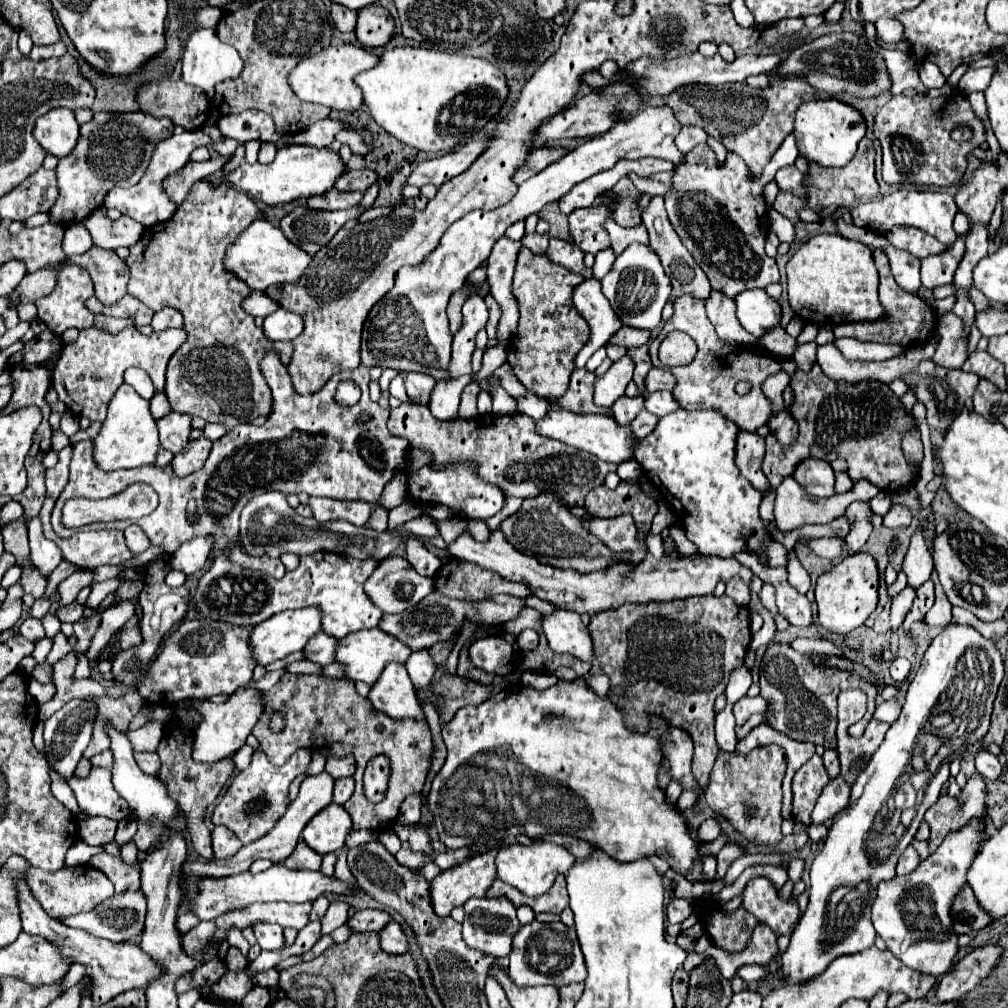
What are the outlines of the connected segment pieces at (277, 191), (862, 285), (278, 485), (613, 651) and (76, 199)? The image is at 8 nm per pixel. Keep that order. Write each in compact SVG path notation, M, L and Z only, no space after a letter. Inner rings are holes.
M286 145L278 149L276 159L270 165L262 163L242 163L236 171L230 171L226 175L226 181L230 181L234 187L244 189L246 193L254 195L266 205L282 205L296 199L308 199L312 195L322 195L324 191L330 191L334 183L348 171L348 165L342 161L340 153L332 149L316 149L310 145Z
M838 233L816 235L792 255L792 259L786 265L786 275L788 275L790 307L806 323L838 325L846 323L848 319L862 321L862 319L878 319L878 315L882 315L882 305L878 301L878 271L872 261L872 249L860 241L846 239Z
M268 353L262 359L262 373L272 389L272 397L274 397L274 409L268 417L268 421L262 427L256 425L238 425L232 431L228 431L222 439L214 441L212 451L204 463L204 467L188 477L178 477L174 475L172 467L166 469L158 469L154 465L150 467L136 467L130 471L104 471L96 461L94 461L94 443L92 441L80 441L74 445L74 455L72 455L72 463L70 463L70 481L66 485L66 489L62 491L62 495L56 501L56 507L62 511L64 503L72 497L86 497L86 499L104 499L114 495L114 492L120 492L126 489L130 483L136 481L144 481L150 483L158 495L160 495L160 505L158 509L148 515L146 519L138 519L134 521L138 527L142 527L142 531L146 533L146 537L150 539L152 545L162 547L162 555L154 557L150 563L158 563L160 559L172 557L172 553L186 541L194 539L194 537L212 537L214 541L218 541L220 537L226 537L226 547L222 549L222 555L230 559L230 563L240 565L242 569L252 569L252 571L262 571L274 579L282 579L286 575L286 567L282 561L270 559L263 555L262 557L248 557L242 547L238 545L238 519L242 509L246 507L246 503L250 501L250 497L254 495L262 495L270 489L274 491L282 491L284 495L298 495L308 493L308 495L316 495L316 497L330 497L330 499L342 499L342 501L354 501L354 499L364 499L372 505L376 505L380 501L382 489L384 485L394 477L396 469L404 469L408 451L408 443L406 439L394 437L390 435L386 421L388 421L388 411L384 411L378 403L372 403L368 397L368 383L370 383L370 375L368 375L368 367L358 367L354 371L344 371L340 373L340 377L332 377L330 383L326 383L324 387L312 395L298 395L292 387L292 377L288 373L288 367L280 361L278 353ZM340 381L354 381L360 391L360 403L356 405L340 405L334 395L338 389ZM360 413L368 413L370 421L360 421ZM194 499L198 509L196 509L196 521L188 519L188 511L186 511L186 503Z
M702 595L674 603L630 605L614 611L602 611L592 615L590 633L596 645L596 657L590 673L604 673L610 677L608 697L614 701L626 719L626 725L634 731L646 731L646 715L662 715L672 727L684 729L694 741L692 775L702 789L708 787L712 765L720 753L714 737L714 701L726 691L730 673L744 665L744 655L750 645L750 619L748 609L738 607L728 595Z
M94 113L94 119L80 127L80 139L74 151L58 161L58 189L60 197L50 209L52 223L74 225L86 215L104 205L110 187L130 187L138 183L142 171L148 167L150 155L158 141L172 135L174 125L170 119L150 117L146 113Z

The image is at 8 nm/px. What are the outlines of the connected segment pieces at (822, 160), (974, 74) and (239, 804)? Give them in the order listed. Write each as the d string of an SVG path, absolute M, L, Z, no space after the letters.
M838 99L810 101L798 107L794 133L798 149L808 157L808 161L816 161L824 167L842 167L854 157L858 143L866 137L866 119L858 109Z
M994 67L968 68L958 83L958 91L964 95L970 95L972 91L984 91L994 71L996 71Z
M304 747L298 749L290 757L290 761L282 767L274 767L266 759L266 755L262 755L262 751L256 751L254 757L252 757L252 763L232 779L226 795L216 805L216 809L212 813L214 825L226 825L230 831L236 833L236 837L244 845L252 843L254 839L260 839L278 823L282 813L286 813L286 809L290 805L288 787L290 787L290 783L294 781L296 775L306 773L310 761L312 761L312 751L304 749Z

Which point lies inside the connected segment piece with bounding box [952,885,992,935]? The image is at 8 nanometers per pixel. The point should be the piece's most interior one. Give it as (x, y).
(967, 914)

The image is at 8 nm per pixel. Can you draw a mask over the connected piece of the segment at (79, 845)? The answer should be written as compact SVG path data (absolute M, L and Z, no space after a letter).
M77 840L68 849L65 857L65 865L84 865L89 862L92 856L103 852L103 846L90 846L86 843Z

